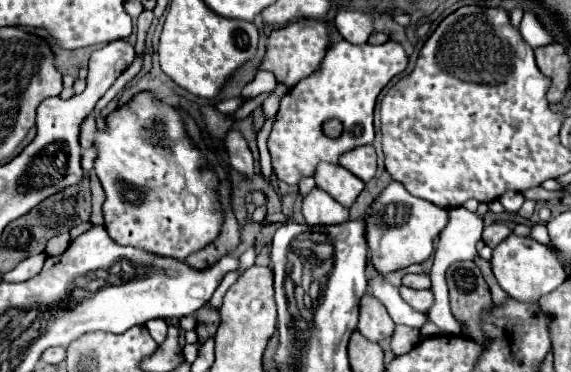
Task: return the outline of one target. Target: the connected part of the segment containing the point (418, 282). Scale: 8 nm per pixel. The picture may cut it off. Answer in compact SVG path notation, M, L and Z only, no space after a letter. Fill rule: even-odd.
M405 274L401 282L403 282L403 286L415 288L415 290L429 290L429 286L431 286L429 276L425 276L425 274Z

